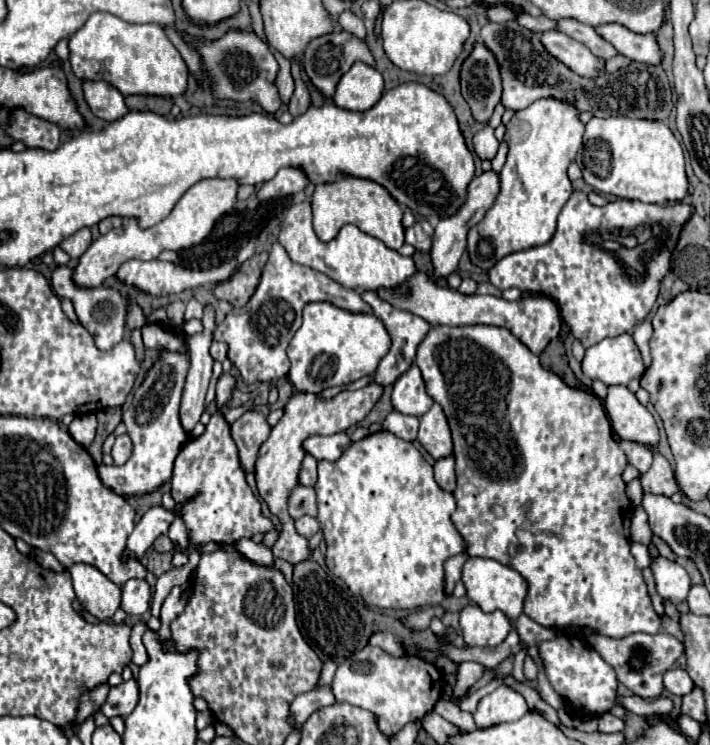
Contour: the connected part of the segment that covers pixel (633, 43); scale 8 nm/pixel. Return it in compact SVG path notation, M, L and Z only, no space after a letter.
M602 24L594 30L626 58L644 64L660 64L662 50L656 34L636 34L622 24Z

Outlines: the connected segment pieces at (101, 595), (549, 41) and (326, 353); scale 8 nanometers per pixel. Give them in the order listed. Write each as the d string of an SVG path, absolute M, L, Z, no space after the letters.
M74 564L70 576L78 602L98 620L110 620L120 608L120 586L90 564Z
M548 30L548 32L540 34L540 40L544 42L546 50L554 58L558 58L562 64L566 64L578 76L596 78L604 70L602 58L596 58L584 44L576 42L574 38L568 38L566 34Z
M312 302L304 308L304 320L298 332L294 334L288 346L290 372L288 378L298 392L322 392L324 388L344 386L360 380L362 376L372 374L378 368L378 362L388 352L390 338L384 330L384 324L374 314L352 314L348 310L340 310L328 302Z

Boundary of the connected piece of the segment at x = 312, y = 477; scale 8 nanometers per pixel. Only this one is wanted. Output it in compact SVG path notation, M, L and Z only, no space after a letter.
M306 454L304 462L302 462L302 470L300 470L300 484L304 484L304 486L316 484L316 464L318 464L318 460L314 456Z

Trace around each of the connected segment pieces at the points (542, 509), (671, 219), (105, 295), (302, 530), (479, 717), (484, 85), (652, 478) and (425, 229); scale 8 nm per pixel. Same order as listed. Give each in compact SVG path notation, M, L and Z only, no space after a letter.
M434 326L422 340L418 354L416 354L416 366L422 370L422 378L426 382L428 394L442 406L454 440L454 458L456 458L456 476L458 486L454 492L456 498L456 510L452 514L452 522L460 536L466 542L466 554L468 556L482 556L498 560L504 566L510 566L516 570L528 584L528 596L524 600L524 614L530 616L534 622L546 628L568 628L568 626L580 626L580 628L592 628L598 634L610 636L610 638L624 638L634 632L646 632L646 634L658 634L662 620L652 608L652 600L646 590L646 582L642 578L642 570L636 568L634 558L630 554L630 502L626 496L626 484L622 482L622 470L626 468L628 460L626 454L620 450L618 442L612 438L610 422L604 414L600 398L596 398L590 392L576 390L566 386L556 374L548 372L540 366L540 360L536 354L532 354L510 330L498 328L498 326Z
M574 192L558 216L558 228L550 242L504 256L488 270L488 276L490 282L500 290L518 288L522 292L534 292L552 298L558 304L562 318L572 328L574 338L578 338L582 346L588 348L608 336L630 332L652 312L662 280L668 274L672 262L672 254L664 250L664 254L656 254L656 258L648 262L648 278L644 278L644 282L628 282L628 278L624 278L624 270L616 266L616 258L612 258L608 250L596 250L596 246L588 246L588 234L614 228L632 230L632 226L644 226L652 220L668 222L668 226L680 234L680 228L690 220L692 214L694 206L686 202L662 206L618 198L606 206L594 206L588 202L584 192Z
M58 266L52 274L52 288L60 298L68 298L74 302L76 314L80 316L80 324L94 336L96 346L100 350L110 350L114 348L118 342L122 342L124 338L124 330L126 330L126 300L120 296L118 290L107 286L100 288L82 288L76 286L72 280L74 270L68 266Z
M302 516L302 518L296 520L296 530L298 530L300 536L310 538L310 536L314 536L314 534L320 530L320 524L318 524L318 520L312 518L312 516Z
M500 686L492 694L484 696L474 712L478 728L490 728L502 722L512 722L528 712L528 704L522 694L514 692L510 686Z
M478 42L472 54L462 64L460 72L462 96L468 102L474 122L488 122L494 106L500 102L500 74L496 70L496 58L488 54L488 48Z
M654 452L654 464L640 478L640 482L642 482L642 490L650 492L650 494L672 496L678 492L678 486L676 486L674 474L672 474L672 466L660 452Z
M426 220L416 222L406 230L406 244L416 246L420 252L430 252L432 234L434 234L434 228Z

